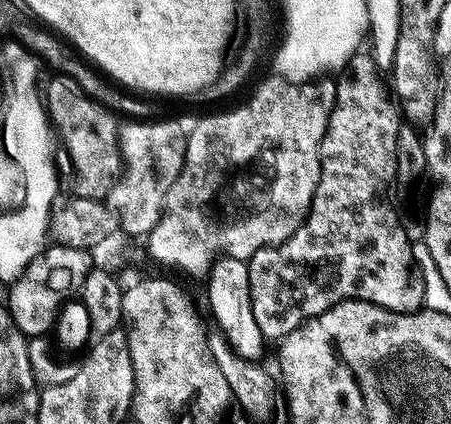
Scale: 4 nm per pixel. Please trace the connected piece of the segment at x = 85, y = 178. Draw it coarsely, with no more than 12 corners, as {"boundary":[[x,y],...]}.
{"boundary":[[48,77],[45,109],[75,173],[106,199],[121,173],[120,123],[77,80]]}

